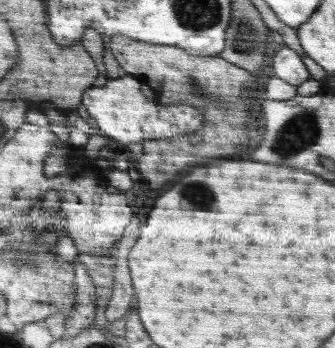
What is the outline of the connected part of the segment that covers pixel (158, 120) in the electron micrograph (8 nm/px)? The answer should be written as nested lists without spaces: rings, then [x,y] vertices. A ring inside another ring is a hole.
[[[132,74],[111,78],[105,86],[90,88],[85,93],[84,103],[91,117],[97,120],[102,134],[123,145],[142,143],[144,139],[182,136],[196,131],[200,127],[200,121],[205,121],[205,117],[200,117],[197,106],[187,103],[165,105],[155,101],[155,98],[148,99],[142,91],[141,79]]]

